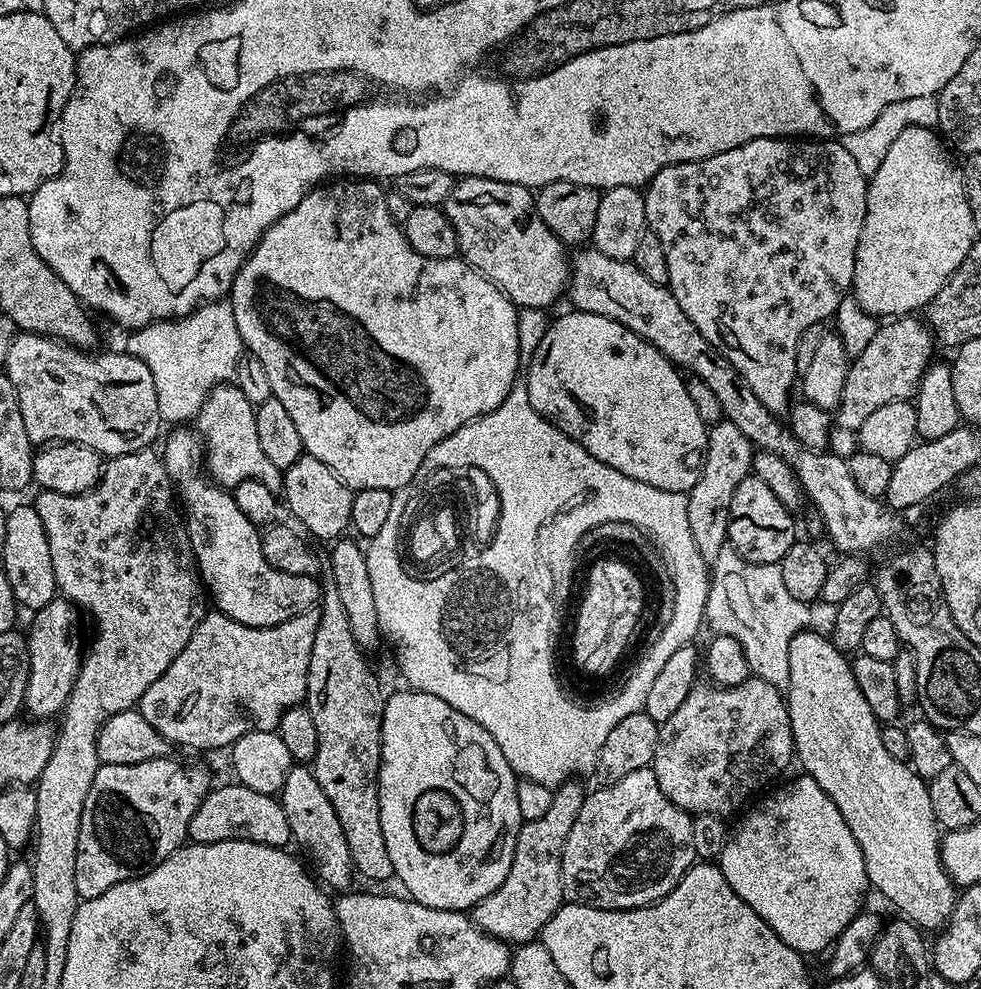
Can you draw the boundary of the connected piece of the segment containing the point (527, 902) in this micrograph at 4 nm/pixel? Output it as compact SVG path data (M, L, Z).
M570 778L564 784L560 784L552 794L550 806L546 809L546 814L542 818L525 820L520 825L516 841L514 842L514 862L510 862L510 874L506 874L506 882L494 890L482 902L475 904L470 910L470 919L473 924L480 927L487 936L496 937L497 941L504 940L511 946L533 943L543 933L546 922L561 904L565 903L564 883L562 882L562 850L566 846L566 838L574 826L574 821L578 819L578 813L582 810L582 802L586 795L586 788L580 785L581 781Z

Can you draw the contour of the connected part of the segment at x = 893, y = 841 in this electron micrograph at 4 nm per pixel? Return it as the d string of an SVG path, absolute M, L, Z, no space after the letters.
M805 630L794 634L794 638L790 642L790 678L786 685L786 699L788 701L788 713L790 714L790 726L792 727L792 742L795 755L798 757L798 764L800 760L801 766L804 767L801 769L807 775L812 776L814 782L818 782L818 786L822 786L822 790L826 790L826 794L832 799L834 806L838 806L838 814L842 814L842 818L846 818L846 826L850 826L850 834L854 834L854 842L858 842L858 846L862 850L869 885L875 891L877 888L900 911L897 913L903 919L912 921L921 930L929 930L928 928L939 930L947 924L950 914L954 910L958 888L957 885L953 884L952 879L948 876L948 871L944 869L944 864L940 860L942 829L934 818L934 806L930 806L930 794L926 780L913 771L910 763L894 758L894 755L886 750L880 733L881 721L874 718L874 710L870 710L866 697L862 695L862 690L858 690L858 682L854 682L849 657L841 652L825 633L823 636L820 632L812 631Z

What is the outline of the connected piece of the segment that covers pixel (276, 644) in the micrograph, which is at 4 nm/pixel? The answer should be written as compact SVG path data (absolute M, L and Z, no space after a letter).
M215 610L209 611L202 618L202 622L198 622L194 634L190 634L190 642L186 642L182 654L178 654L178 658L174 658L174 662L170 662L166 674L162 674L162 678L158 678L158 682L154 682L154 686L150 686L150 690L146 690L146 694L142 694L138 710L144 715L146 722L150 722L150 726L154 726L154 730L158 730L158 734L162 734L162 738L168 740L169 745L176 746L176 744L181 744L184 748L227 749L235 740L242 738L242 734L246 734L247 732L277 731L280 727L282 714L286 714L286 710L290 710L296 704L304 704L308 695L310 646L314 646L314 630L318 630L319 617L319 611L313 610L298 614L278 626L255 628L254 626L246 626L242 622L234 622L234 618L223 616L221 612Z

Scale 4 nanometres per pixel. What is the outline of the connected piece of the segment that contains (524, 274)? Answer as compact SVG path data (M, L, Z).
M465 176L457 179L455 187L450 192L450 198L446 198L446 202L442 205L446 218L450 218L450 226L454 226L454 234L460 243L458 252L465 262L471 268L476 268L480 273L490 282L494 282L494 286L498 286L508 297L511 298L513 304L517 309L521 308L543 308L545 310L551 309L551 304L565 295L566 289L569 287L570 275L570 256L566 254L566 246L563 242L553 234L550 226L546 226L546 222L542 222L542 218L538 218L538 210L536 209L536 197L533 189L523 188L517 184L510 182L498 182L490 178L482 178L481 176Z

